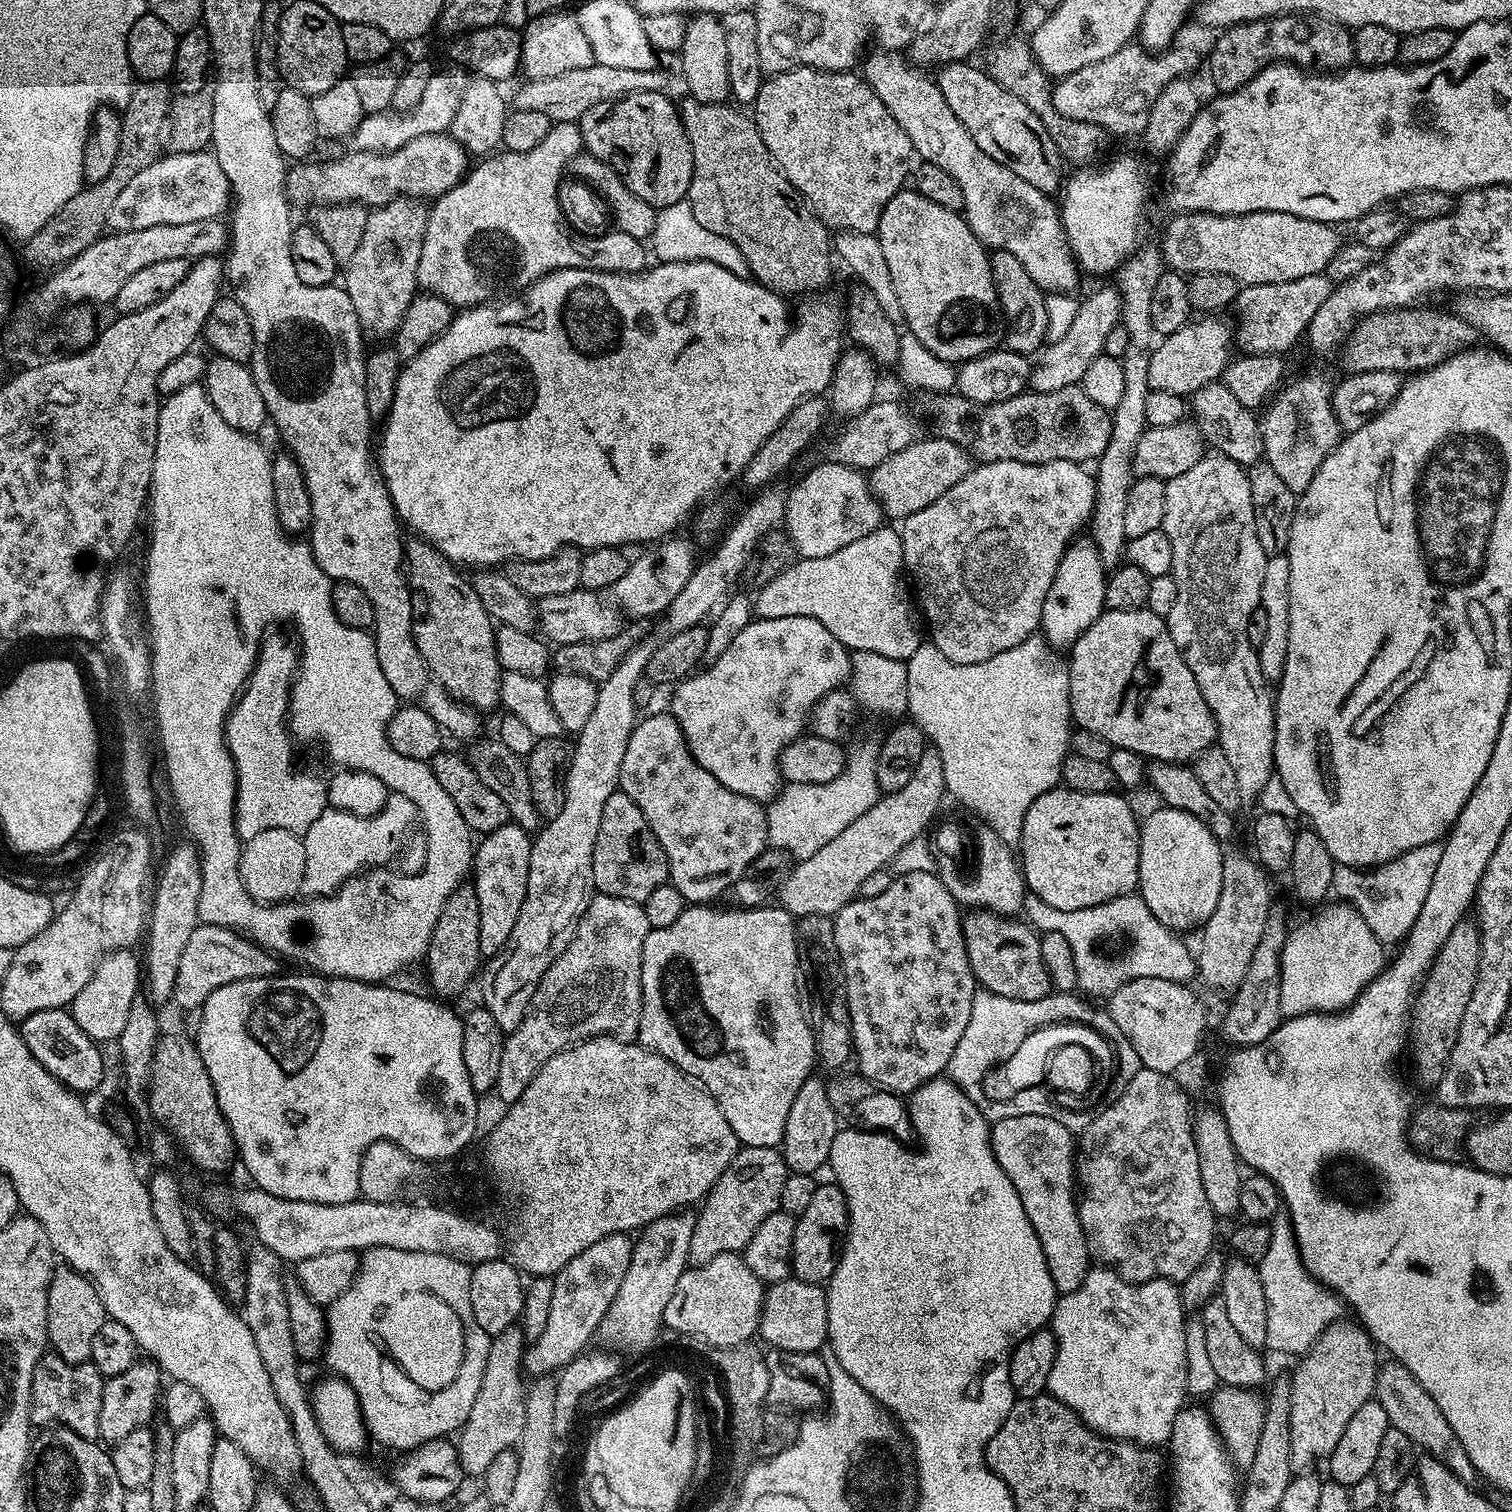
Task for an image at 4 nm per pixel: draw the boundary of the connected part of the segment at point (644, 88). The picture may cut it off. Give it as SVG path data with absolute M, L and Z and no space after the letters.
M591 64L582 70L566 70L566 74L558 74L558 78L542 78L528 80L516 92L516 108L522 110L539 110L553 122L561 120L579 121L580 115L590 106L607 100L619 100L635 92L663 92L669 86L668 80L659 67L654 70L618 70L618 66L602 66Z

